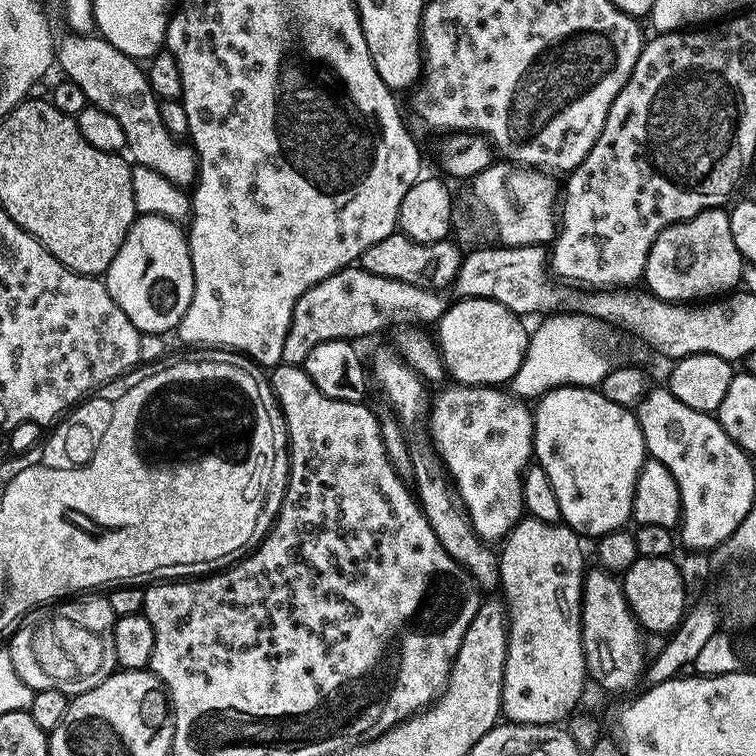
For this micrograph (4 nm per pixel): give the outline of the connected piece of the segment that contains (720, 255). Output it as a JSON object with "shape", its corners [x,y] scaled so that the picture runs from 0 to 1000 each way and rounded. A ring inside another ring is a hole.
{"shape":[[[956,274],[940,275],[918,288],[888,296],[885,302],[873,307],[865,325],[860,328],[860,341],[854,341],[849,376],[862,390],[889,402],[937,399],[980,380],[979,364],[985,348],[984,339],[976,336],[976,325],[971,325],[971,315],[966,311],[963,280]]]}

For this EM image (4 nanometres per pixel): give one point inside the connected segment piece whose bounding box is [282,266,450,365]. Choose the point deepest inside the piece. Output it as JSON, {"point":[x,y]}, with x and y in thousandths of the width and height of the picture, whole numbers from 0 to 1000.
{"point":[467,399]}

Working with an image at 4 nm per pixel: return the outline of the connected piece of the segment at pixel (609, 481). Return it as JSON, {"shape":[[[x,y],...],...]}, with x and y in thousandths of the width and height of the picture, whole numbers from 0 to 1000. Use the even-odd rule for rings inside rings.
{"shape":[[[731,513],[706,534],[706,603],[712,618],[728,632],[728,643],[733,643],[742,689],[758,704],[772,712],[792,712],[804,704],[821,702],[825,692],[836,688],[839,648],[854,607],[854,594],[847,560],[829,538],[807,532],[788,513]]]}

